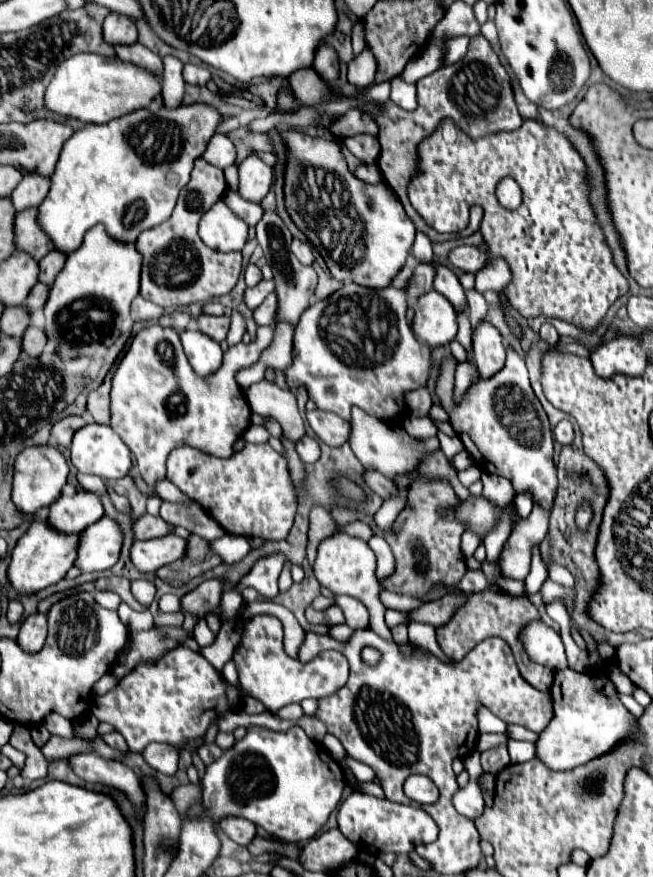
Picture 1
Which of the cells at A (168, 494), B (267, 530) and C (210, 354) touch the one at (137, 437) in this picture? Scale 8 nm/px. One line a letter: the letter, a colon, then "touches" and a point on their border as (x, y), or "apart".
A: touches (158, 480)
B: touches (194, 448)
C: touches (192, 365)

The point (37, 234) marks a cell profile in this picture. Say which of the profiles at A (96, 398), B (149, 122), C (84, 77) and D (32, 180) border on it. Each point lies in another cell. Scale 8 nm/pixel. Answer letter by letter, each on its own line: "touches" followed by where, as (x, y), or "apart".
A: apart
B: touches (43, 228)
C: apart
D: touches (26, 209)

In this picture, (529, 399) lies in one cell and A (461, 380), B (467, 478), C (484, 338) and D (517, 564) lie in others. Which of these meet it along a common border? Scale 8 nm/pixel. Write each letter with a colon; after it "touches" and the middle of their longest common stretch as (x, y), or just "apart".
A: touches (453, 388)
B: touches (478, 466)
C: touches (499, 370)
D: touches (542, 507)

